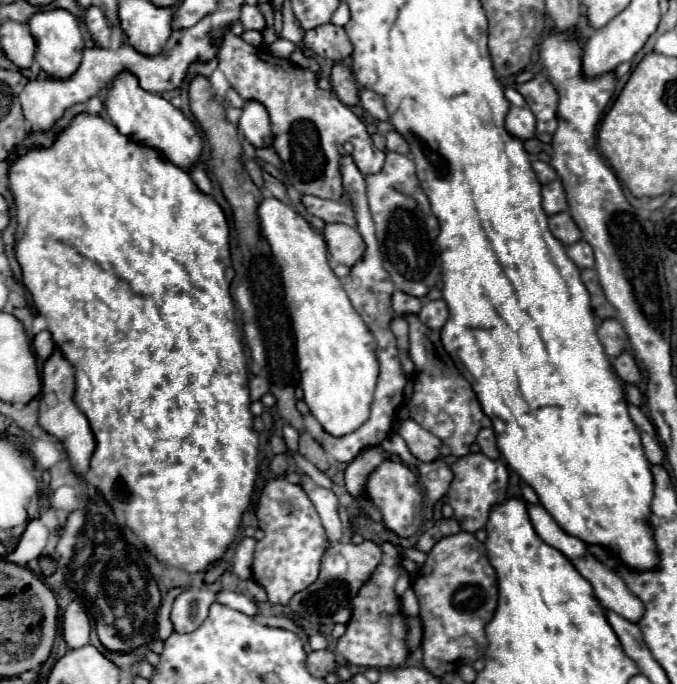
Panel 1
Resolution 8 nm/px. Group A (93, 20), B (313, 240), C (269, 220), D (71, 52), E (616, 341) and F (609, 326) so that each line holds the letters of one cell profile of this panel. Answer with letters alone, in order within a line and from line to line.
A
B C
D
E F

